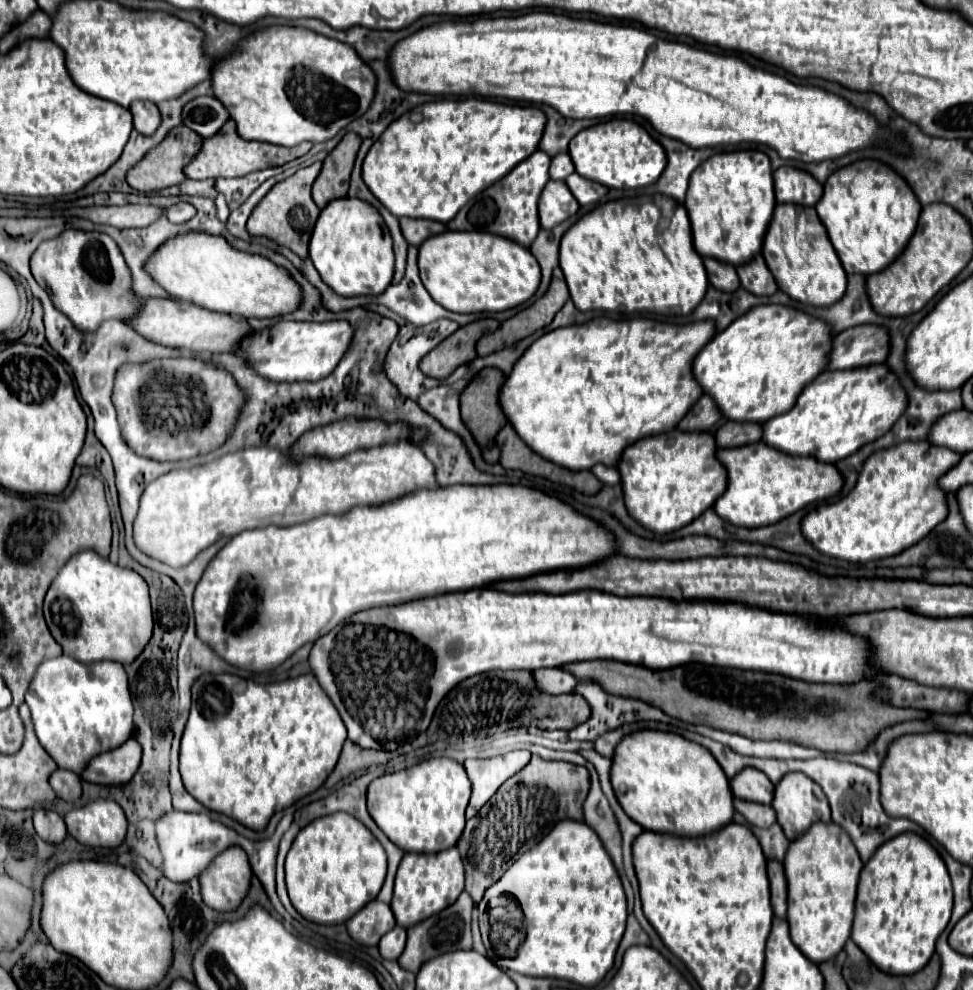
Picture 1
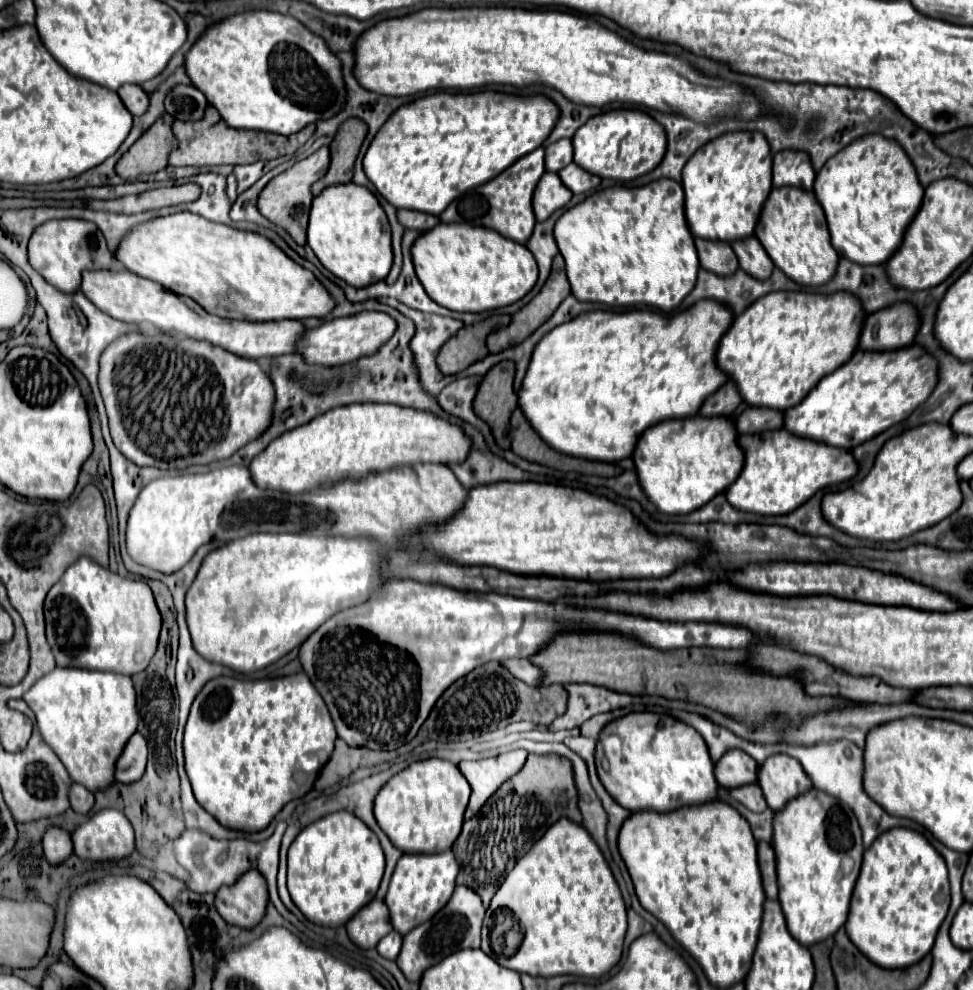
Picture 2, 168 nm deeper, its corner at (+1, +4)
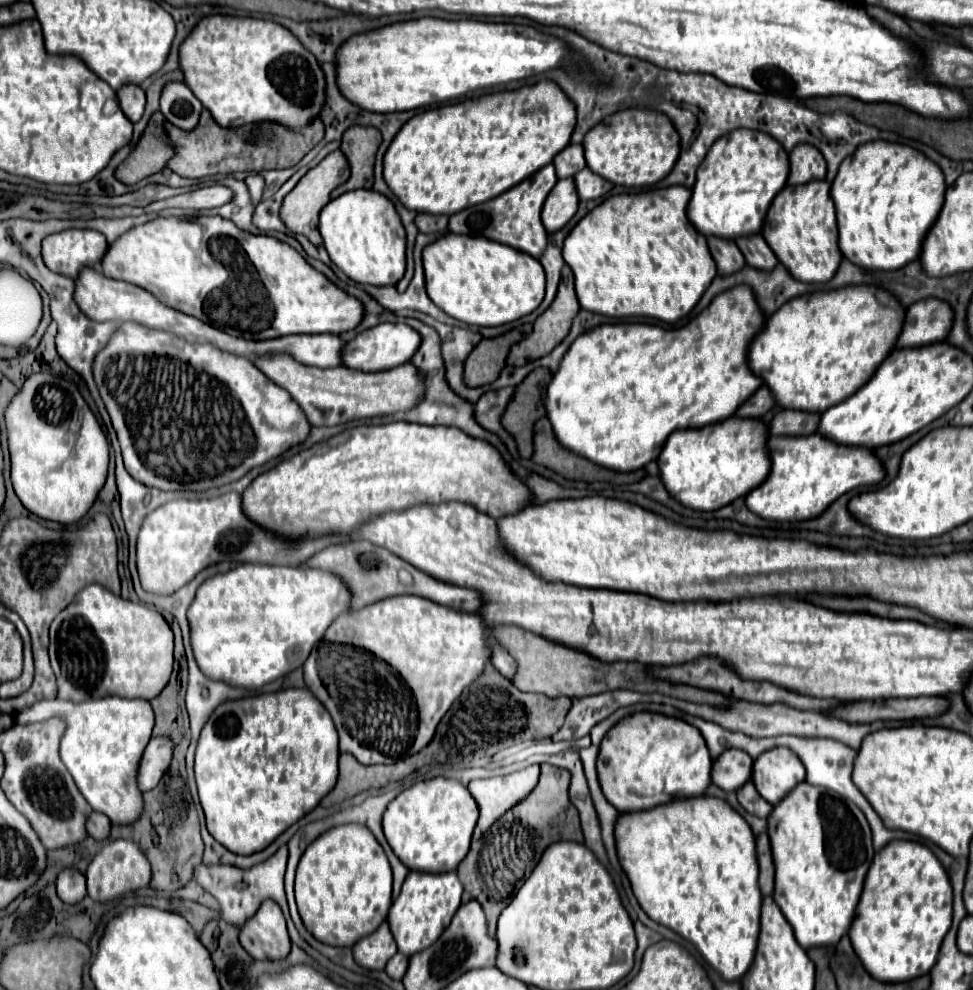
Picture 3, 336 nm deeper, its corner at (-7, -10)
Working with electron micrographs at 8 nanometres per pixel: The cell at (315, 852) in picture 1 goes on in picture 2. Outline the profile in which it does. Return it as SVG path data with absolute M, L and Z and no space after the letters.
M348 811L328 813L326 817L310 823L298 833L296 841L292 841L288 849L290 897L294 905L304 913L304 917L316 925L326 925L326 927L344 925L348 917L356 913L356 909L362 909L364 905L368 905L368 901L374 899L382 875L384 875L384 851L380 847L378 837L356 815Z

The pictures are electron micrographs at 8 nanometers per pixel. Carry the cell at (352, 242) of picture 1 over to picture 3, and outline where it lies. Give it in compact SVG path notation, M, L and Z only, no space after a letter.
M354 189L332 199L320 213L320 233L330 259L354 281L396 285L406 269L406 231L394 203L372 189Z

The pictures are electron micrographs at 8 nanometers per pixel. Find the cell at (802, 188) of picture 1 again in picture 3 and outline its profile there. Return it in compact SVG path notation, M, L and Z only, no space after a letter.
M798 143L790 151L788 185L800 185L826 177L826 161L822 153L810 143Z

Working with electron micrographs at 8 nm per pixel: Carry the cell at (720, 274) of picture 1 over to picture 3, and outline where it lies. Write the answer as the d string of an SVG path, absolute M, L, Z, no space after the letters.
M710 235L708 247L712 251L712 257L716 259L720 275L730 275L732 271L738 271L738 267L744 267L744 263L746 263L744 255L740 253L740 249L734 241Z

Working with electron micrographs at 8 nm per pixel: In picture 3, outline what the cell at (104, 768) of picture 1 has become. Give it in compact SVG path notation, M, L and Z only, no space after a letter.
M170 737L150 739L138 771L138 783L142 791L150 791L160 783L164 773L170 769L172 751L174 751L174 743Z

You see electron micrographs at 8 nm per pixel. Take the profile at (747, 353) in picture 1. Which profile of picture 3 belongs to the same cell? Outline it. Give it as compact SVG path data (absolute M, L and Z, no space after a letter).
M846 285L784 303L750 345L750 369L772 387L784 409L822 413L858 391L894 351L906 307L876 285Z

